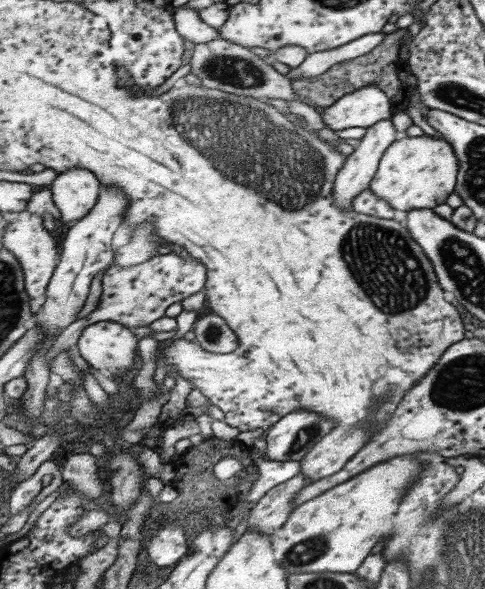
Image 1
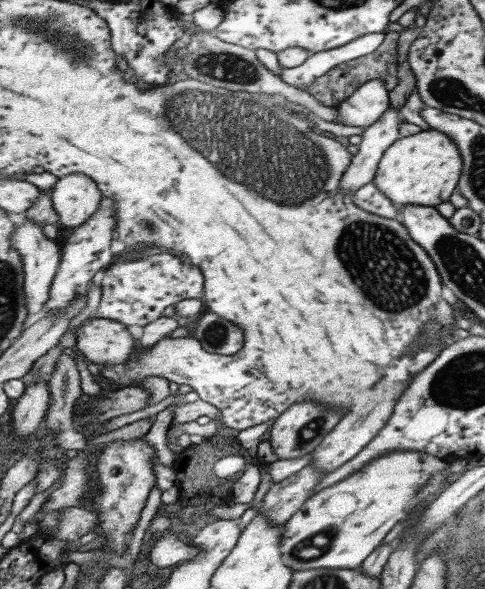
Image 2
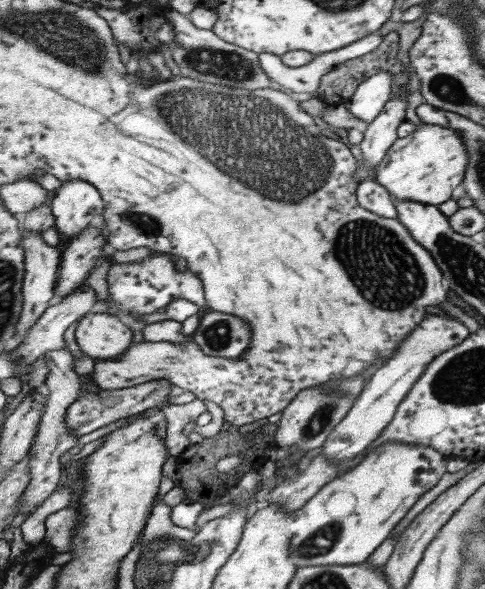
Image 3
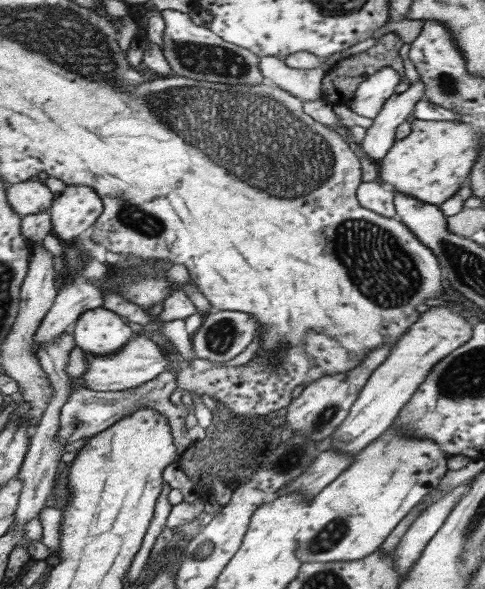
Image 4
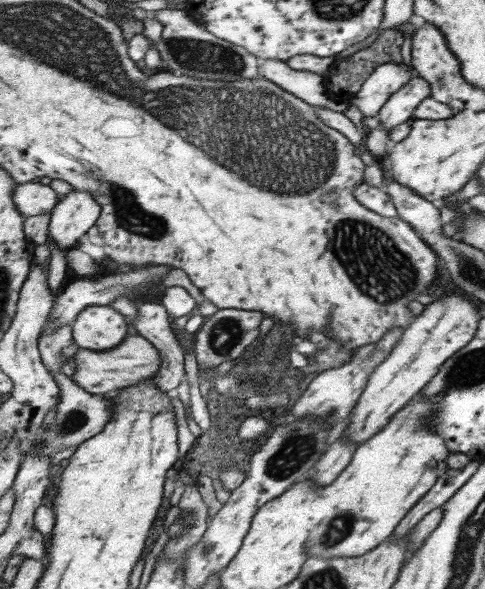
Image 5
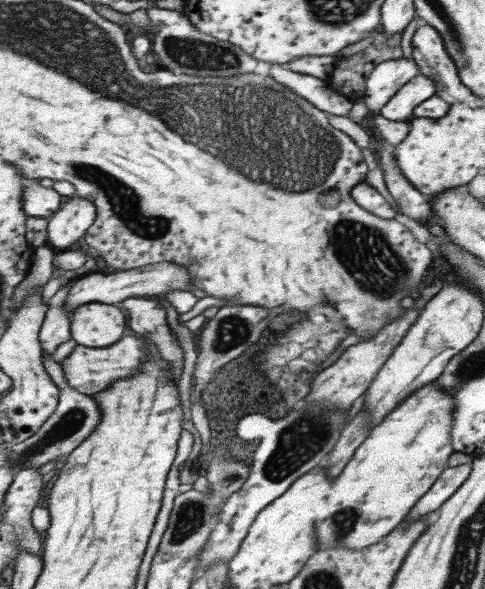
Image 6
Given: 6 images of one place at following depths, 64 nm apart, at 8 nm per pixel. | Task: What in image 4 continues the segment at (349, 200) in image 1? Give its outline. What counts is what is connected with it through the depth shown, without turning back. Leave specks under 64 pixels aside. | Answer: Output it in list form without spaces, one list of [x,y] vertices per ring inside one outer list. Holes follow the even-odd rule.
[[[417,80],[396,92],[384,104],[382,112],[374,119],[374,124],[366,130],[361,142],[363,151],[378,164],[387,156],[398,140],[401,124],[411,121],[417,103],[425,98],[425,82]]]

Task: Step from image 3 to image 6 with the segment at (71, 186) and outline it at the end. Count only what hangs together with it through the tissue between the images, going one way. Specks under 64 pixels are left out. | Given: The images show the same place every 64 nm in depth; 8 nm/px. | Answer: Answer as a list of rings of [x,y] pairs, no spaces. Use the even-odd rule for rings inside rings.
[[[75,194],[49,219],[49,245],[62,251],[83,240],[97,220],[97,205]]]

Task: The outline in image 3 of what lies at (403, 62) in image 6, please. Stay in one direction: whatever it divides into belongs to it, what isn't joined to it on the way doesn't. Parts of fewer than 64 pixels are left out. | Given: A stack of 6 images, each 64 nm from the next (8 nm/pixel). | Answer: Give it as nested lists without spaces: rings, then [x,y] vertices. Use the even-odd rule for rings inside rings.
[[[393,72],[377,73],[358,86],[347,108],[358,120],[372,124],[386,111],[394,90]]]

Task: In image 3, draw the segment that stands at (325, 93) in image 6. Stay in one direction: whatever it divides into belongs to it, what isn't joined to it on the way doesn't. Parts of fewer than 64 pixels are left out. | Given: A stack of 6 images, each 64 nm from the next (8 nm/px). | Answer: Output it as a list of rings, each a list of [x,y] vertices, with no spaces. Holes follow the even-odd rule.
[[[378,32],[370,34],[364,39],[357,40],[355,44],[347,46],[347,48],[339,48],[339,50],[327,54],[323,53],[323,56],[317,56],[313,60],[313,64],[299,68],[287,66],[282,57],[273,53],[261,53],[260,63],[269,77],[283,87],[290,88],[298,94],[316,96],[323,76],[347,60],[377,50],[383,42],[383,38],[384,36]]]

